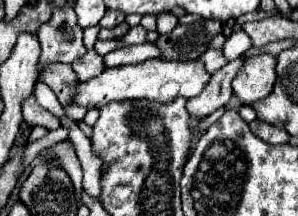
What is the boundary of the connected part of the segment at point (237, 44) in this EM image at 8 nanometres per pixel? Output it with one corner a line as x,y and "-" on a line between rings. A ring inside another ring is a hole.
244,30
233,31
223,46
223,54
227,60
235,60
235,58
243,56
251,46
251,38

